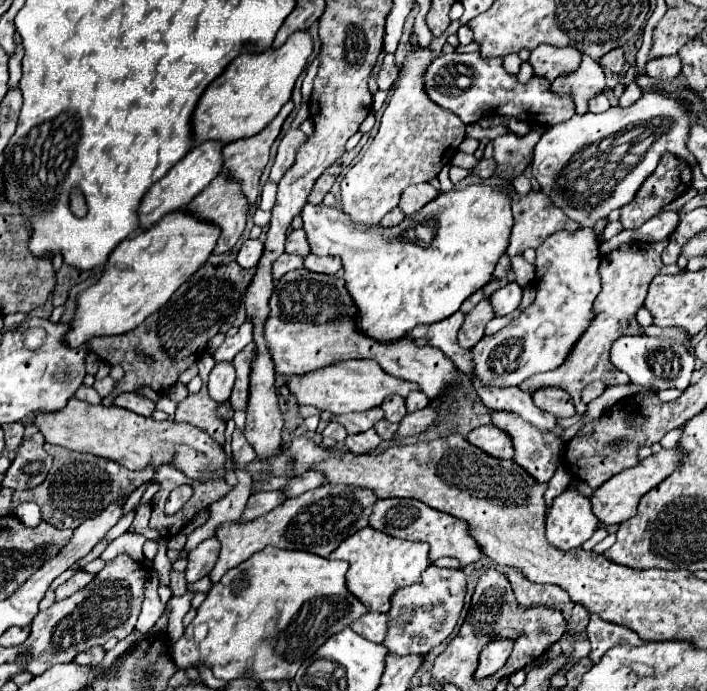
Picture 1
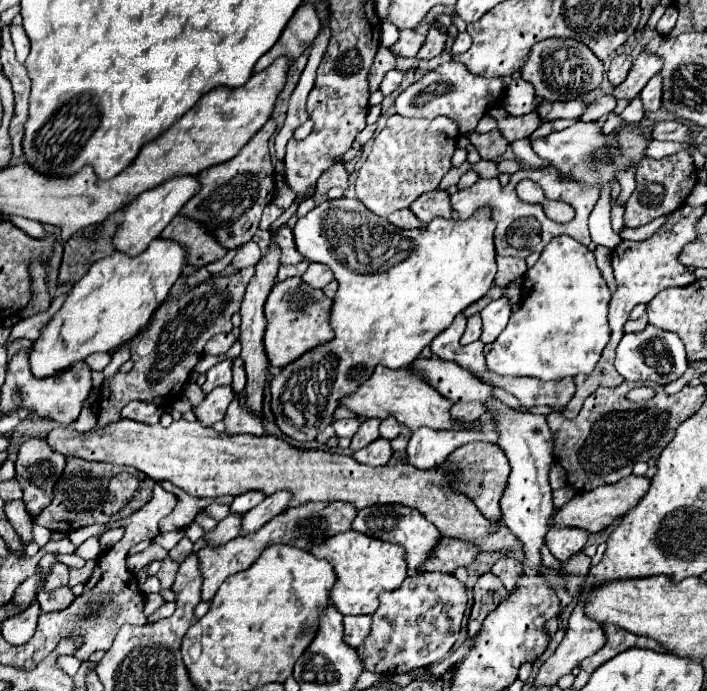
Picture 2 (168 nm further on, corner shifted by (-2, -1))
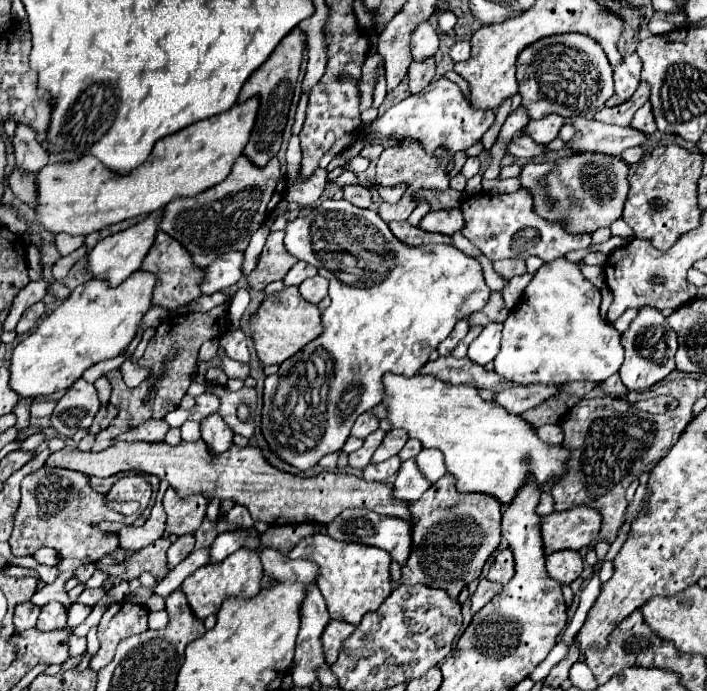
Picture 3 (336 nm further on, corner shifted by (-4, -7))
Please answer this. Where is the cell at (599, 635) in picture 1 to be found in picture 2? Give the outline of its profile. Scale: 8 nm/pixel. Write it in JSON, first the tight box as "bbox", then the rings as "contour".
{"bbox":[581,624,667,672],"contour":[[[605,624],[605,634],[607,634],[607,644],[595,652],[593,656],[585,658],[581,662],[581,668],[585,672],[595,672],[601,664],[605,664],[607,660],[611,660],[613,656],[629,650],[629,648],[649,648],[649,650],[655,650],[655,652],[667,652],[665,648],[661,648],[661,644],[657,644],[655,640],[649,640],[645,636],[633,636],[629,632],[625,632],[623,628],[617,628],[615,624]]]}

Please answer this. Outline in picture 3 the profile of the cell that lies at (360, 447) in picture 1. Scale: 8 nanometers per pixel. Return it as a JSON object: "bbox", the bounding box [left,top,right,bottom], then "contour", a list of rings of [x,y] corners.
{"bbox":[363,456,401,482],"contour":[[[391,456],[379,464],[367,464],[363,468],[363,478],[365,480],[375,480],[375,482],[385,482],[389,480],[401,466],[401,460],[399,456]]]}

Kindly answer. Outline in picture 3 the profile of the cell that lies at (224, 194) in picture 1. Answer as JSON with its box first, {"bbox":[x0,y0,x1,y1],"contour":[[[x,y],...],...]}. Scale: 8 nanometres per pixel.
{"bbox":[143,232,205,310],"contour":[[[157,232],[155,244],[149,250],[147,258],[143,260],[143,270],[151,270],[159,274],[159,286],[155,288],[155,298],[153,304],[161,304],[167,310],[173,310],[185,302],[191,302],[193,298],[201,296],[201,284],[205,282],[205,268],[199,268],[193,258],[191,252],[187,252],[185,246],[181,246],[175,238],[171,238],[167,232]]]}

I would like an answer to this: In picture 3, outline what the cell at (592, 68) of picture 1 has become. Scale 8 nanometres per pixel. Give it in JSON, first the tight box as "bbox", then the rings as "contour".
{"bbox":[523,114,567,144],"contour":[[[549,114],[545,118],[539,118],[539,120],[531,120],[527,124],[527,128],[523,130],[523,134],[529,134],[535,142],[539,144],[549,144],[553,138],[557,138],[557,132],[561,130],[561,126],[565,124],[567,120],[559,114]]]}

